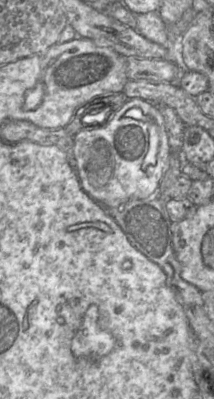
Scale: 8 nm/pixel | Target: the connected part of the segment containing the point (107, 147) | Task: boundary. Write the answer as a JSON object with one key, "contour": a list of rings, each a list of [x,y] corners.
{"contour":[[[130,98],[117,111],[110,113],[102,126],[81,130],[73,136],[71,161],[81,188],[104,206],[156,195],[170,156],[161,112],[145,100]]]}

